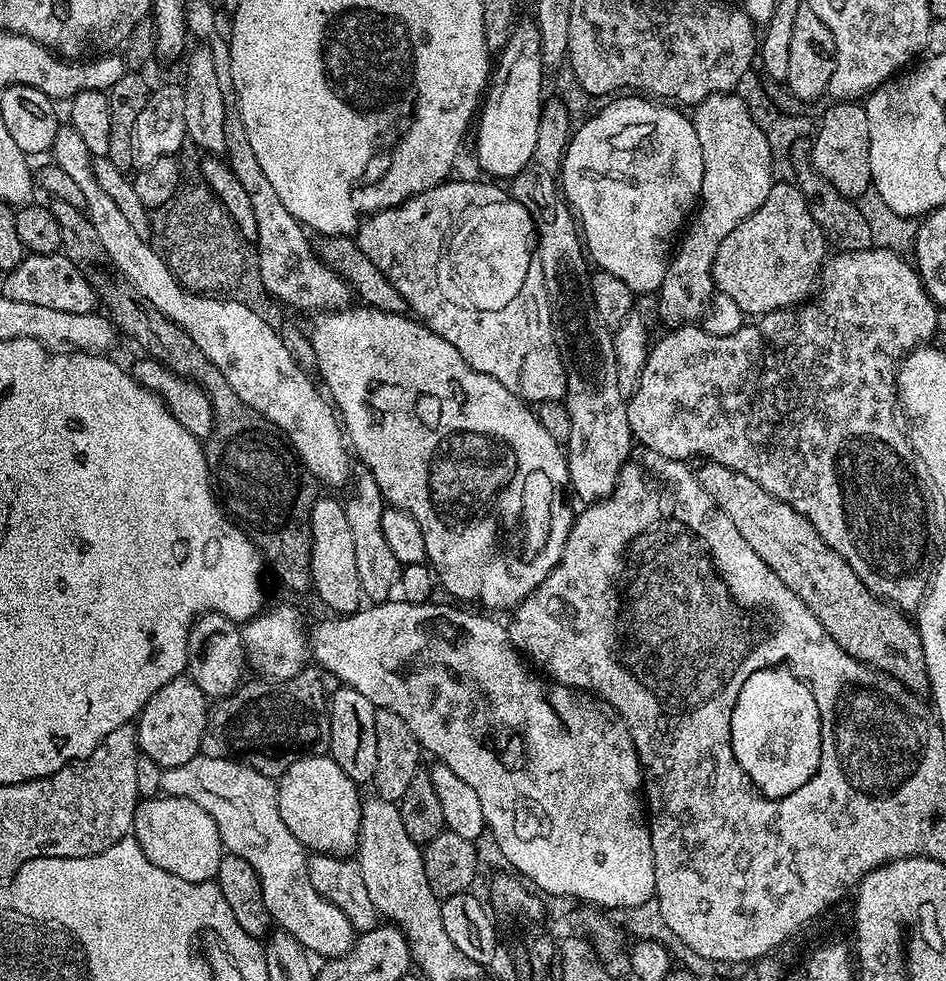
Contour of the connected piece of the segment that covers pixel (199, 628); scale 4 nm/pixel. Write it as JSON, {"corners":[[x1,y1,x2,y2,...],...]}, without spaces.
{"corners":[[217,612,207,613,195,621,188,631,188,650,186,653,186,675,193,680,209,698,223,698,232,695,241,687,245,679,246,655,240,628,231,620]]}

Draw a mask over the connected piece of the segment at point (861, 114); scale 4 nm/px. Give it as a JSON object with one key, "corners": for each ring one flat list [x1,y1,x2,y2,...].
{"corners":[[836,102,824,116,816,141,810,148,811,165,835,186,842,195,859,198,872,188,868,116,860,102]]}

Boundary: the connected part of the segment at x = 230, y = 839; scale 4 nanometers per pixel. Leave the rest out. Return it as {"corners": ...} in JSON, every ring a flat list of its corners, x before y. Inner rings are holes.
{"corners":[[203,754,190,758,190,762,182,762,173,768,163,769,160,784,160,792,163,795,186,798,202,806,202,810,212,815,225,849,231,855,240,856,246,862,250,862,250,866,258,874,260,885,263,887,264,908,271,914,279,929,289,932,303,948,316,956,317,954,322,956,321,958,345,956,352,951,358,933,352,927,350,918,346,918,346,914,342,914,338,906,334,906,329,900,322,898,318,890,314,890,308,873,309,853,300,845,298,838,294,838,294,834,286,830,286,822,282,822,282,814,278,814,276,789,277,785,258,770,248,768,237,760,210,758]]}

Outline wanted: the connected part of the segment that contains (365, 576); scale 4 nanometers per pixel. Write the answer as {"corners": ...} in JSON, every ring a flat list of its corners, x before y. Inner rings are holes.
{"corners":[[360,470,357,476,355,473,354,484,355,480,356,493,344,504,346,522,352,528,352,537,354,538,354,566,358,566,358,582,361,593,367,599,369,596,369,601,372,604,382,604,393,599,400,582,402,566,394,558,390,546,386,546,386,538,380,529,386,501,380,492,378,482,368,470]]}

